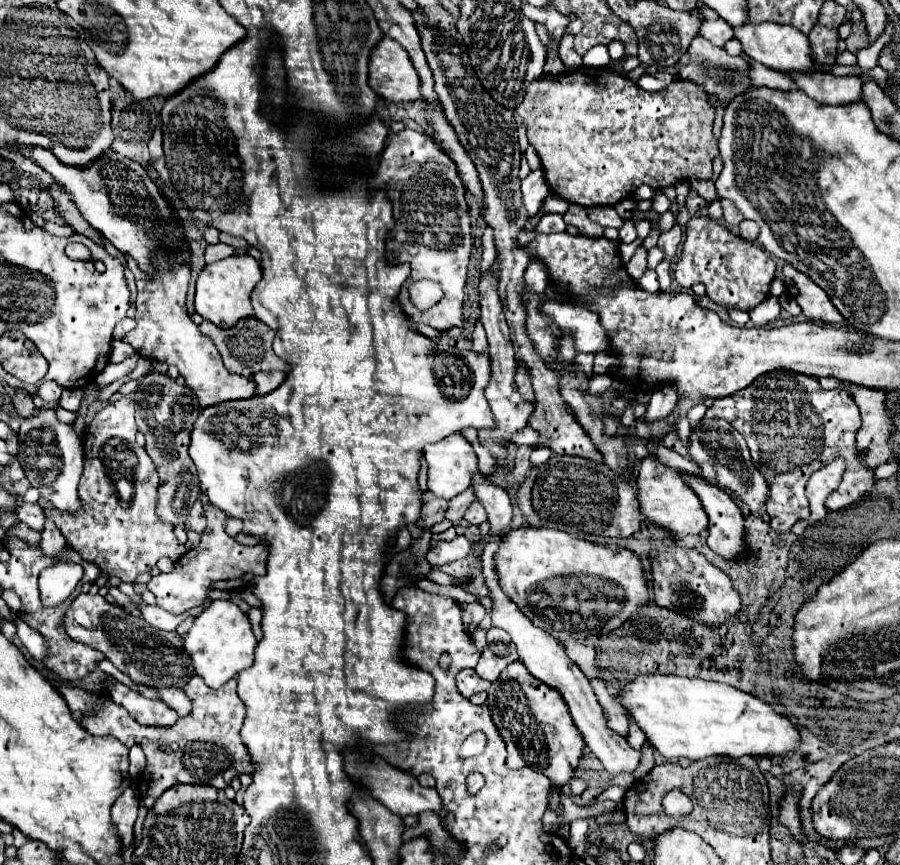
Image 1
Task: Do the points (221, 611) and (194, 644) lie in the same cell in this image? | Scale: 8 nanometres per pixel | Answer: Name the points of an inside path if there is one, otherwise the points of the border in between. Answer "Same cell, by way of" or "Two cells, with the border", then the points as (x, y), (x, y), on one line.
Same cell, by way of (212, 619)

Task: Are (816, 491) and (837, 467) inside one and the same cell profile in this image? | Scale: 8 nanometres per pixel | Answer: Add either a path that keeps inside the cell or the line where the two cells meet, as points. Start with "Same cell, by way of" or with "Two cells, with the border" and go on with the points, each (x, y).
Same cell, by way of (818, 482)

